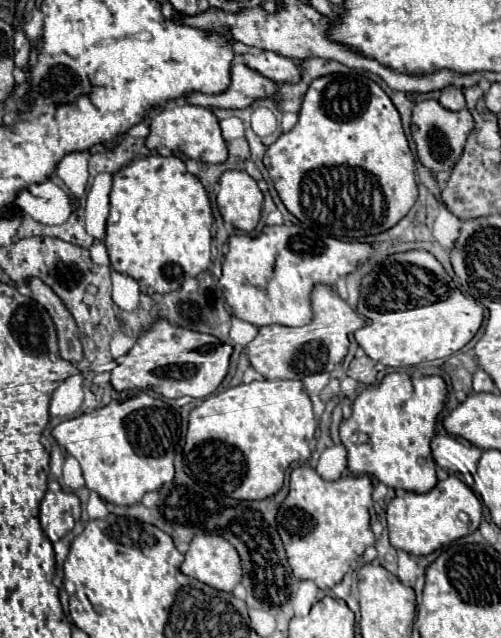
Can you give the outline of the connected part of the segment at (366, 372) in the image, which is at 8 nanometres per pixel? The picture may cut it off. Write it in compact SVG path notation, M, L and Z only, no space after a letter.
M356 357L350 367L348 367L348 375L360 383L366 385L374 385L376 383L376 363L370 357Z

